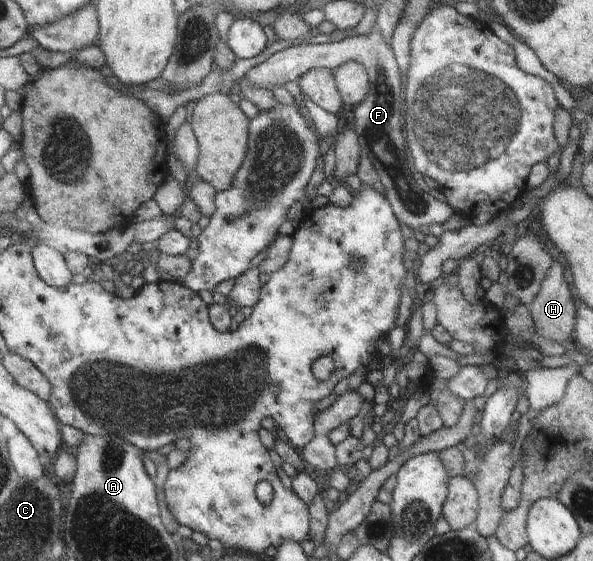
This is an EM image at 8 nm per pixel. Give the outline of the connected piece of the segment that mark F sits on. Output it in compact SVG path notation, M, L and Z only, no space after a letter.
M374 25L365 35L353 35L338 42L323 44L301 44L276 52L265 62L249 69L245 74L248 84L258 84L271 92L274 86L283 86L289 81L298 80L308 70L316 68L337 68L349 61L355 61L365 66L369 73L370 92L353 110L354 119L351 121L353 130L358 136L360 152L367 154L375 170L378 172L380 183L385 187L384 197L393 206L395 218L401 224L419 230L419 226L443 224L453 216L454 210L429 193L424 192L413 179L409 171L408 160L405 156L405 136L401 132L401 119L405 113L405 96L401 93L400 70L392 49L392 44L382 35L380 28Z

